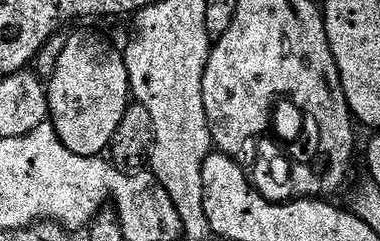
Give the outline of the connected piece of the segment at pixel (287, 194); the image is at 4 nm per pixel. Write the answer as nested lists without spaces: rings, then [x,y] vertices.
[[[279,103],[274,106],[265,131],[250,136],[239,156],[246,168],[252,171],[253,167],[251,182],[264,199],[273,203],[287,203],[297,199],[297,169],[307,169],[311,175],[328,174],[327,155],[332,148],[325,143],[321,128],[322,122],[303,105]]]

